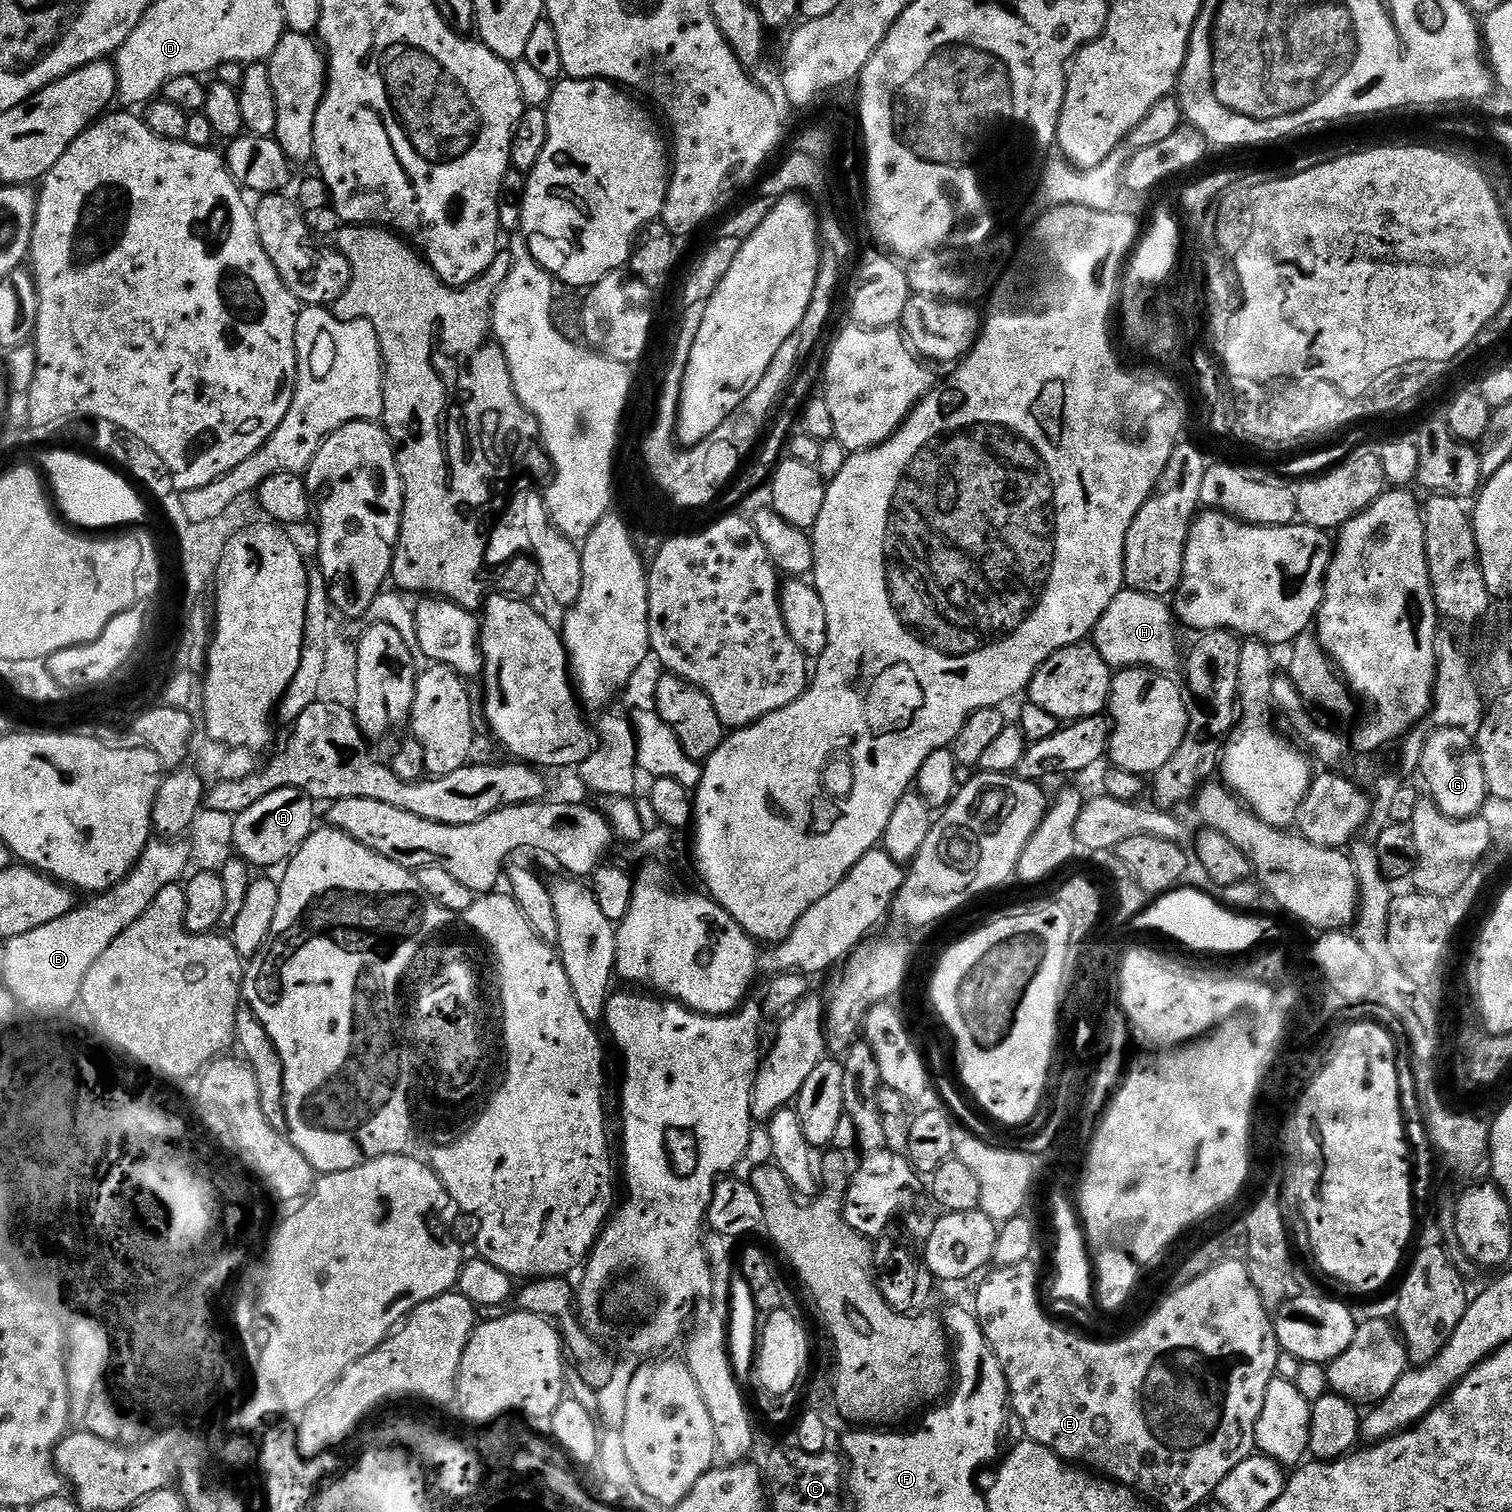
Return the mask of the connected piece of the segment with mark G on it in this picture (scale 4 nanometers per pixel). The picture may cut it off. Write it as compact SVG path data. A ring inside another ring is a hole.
M1447 728L1430 734L1422 750L1418 776L1424 779L1427 795L1436 803L1436 808L1455 820L1481 815L1485 811L1484 803L1490 800L1482 758L1476 749L1475 739L1465 729Z

